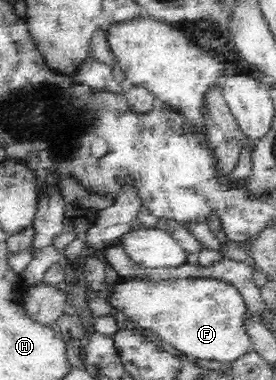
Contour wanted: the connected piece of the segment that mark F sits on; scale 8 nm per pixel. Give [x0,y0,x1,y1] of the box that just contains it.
[101,277,254,364]

